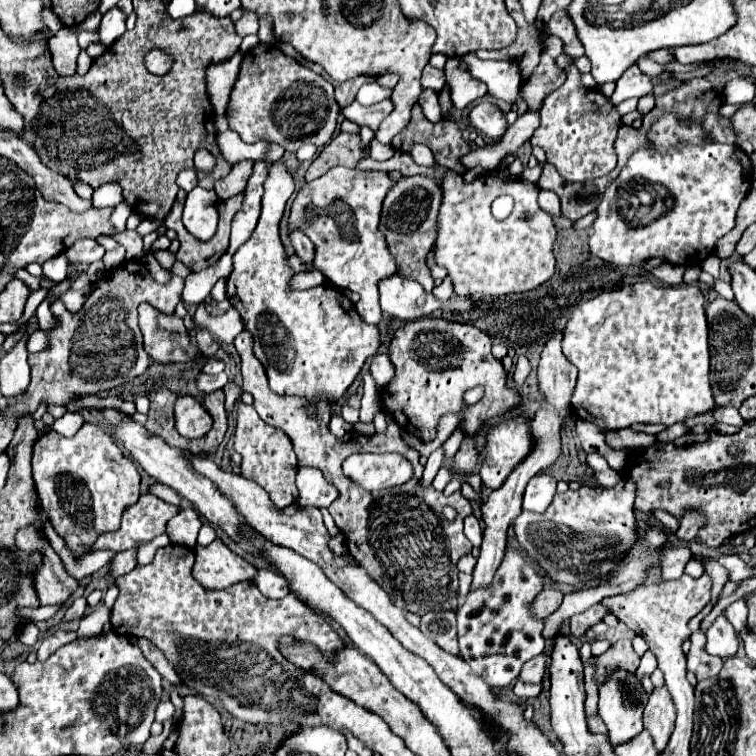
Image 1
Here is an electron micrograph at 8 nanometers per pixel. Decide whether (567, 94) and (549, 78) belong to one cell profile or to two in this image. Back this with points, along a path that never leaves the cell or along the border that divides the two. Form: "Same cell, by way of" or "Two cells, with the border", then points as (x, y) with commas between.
Two cells, with the border (539, 114), (546, 97), (562, 87), (566, 82), (567, 75), (565, 69)

